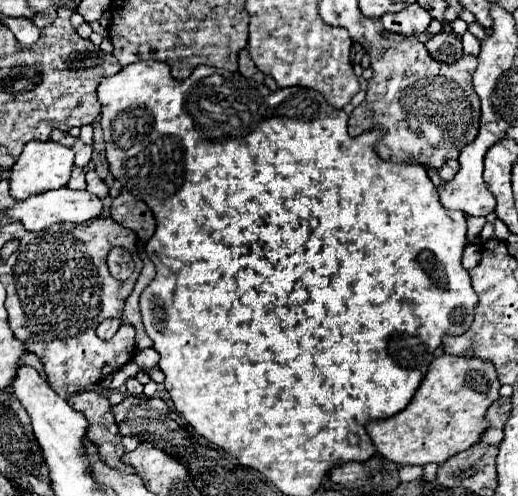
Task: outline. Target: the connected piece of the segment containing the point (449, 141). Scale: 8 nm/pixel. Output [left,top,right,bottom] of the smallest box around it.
[349,41,481,171]

